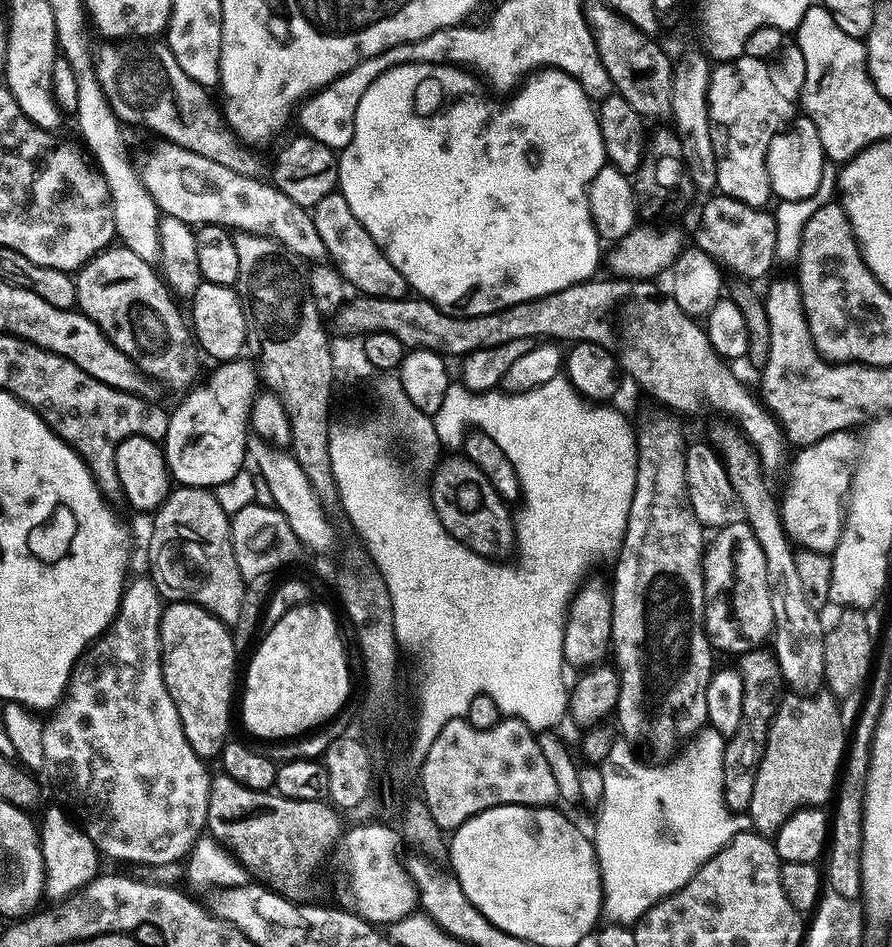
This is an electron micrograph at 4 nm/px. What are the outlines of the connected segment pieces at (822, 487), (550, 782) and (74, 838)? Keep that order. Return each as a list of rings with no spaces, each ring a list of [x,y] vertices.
[[[851,431],[835,432],[818,442],[808,444],[799,449],[792,460],[792,469],[788,472],[788,485],[784,488],[784,496],[779,497],[780,517],[784,523],[784,532],[793,545],[809,548],[815,552],[835,552],[836,543],[841,532],[844,531],[844,514],[846,511],[846,497],[852,486],[854,461],[858,456],[858,440]]]
[[[457,718],[446,722],[446,726],[442,726],[442,730],[438,734],[438,738],[434,738],[434,742],[430,746],[430,750],[426,754],[426,758],[422,762],[418,773],[418,788],[422,793],[422,799],[426,806],[429,807],[430,816],[434,818],[434,822],[443,830],[455,830],[461,828],[472,816],[482,814],[486,810],[490,810],[494,806],[530,806],[531,808],[547,808],[555,805],[558,800],[558,782],[554,782],[554,774],[550,771],[550,762],[546,762],[546,757],[542,755],[542,746],[538,739],[537,733],[528,728],[522,721],[515,718],[501,718],[498,726],[490,726],[490,730],[474,730],[474,726],[470,726],[468,721],[463,718]]]
[[[61,808],[46,809],[44,817],[38,820],[40,849],[44,859],[44,896],[52,902],[59,902],[79,888],[84,888],[101,871],[102,861],[101,853],[96,851],[94,842],[84,833],[83,827]]]

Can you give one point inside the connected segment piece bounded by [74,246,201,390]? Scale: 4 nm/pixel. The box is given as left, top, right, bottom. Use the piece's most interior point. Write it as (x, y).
(124, 295)

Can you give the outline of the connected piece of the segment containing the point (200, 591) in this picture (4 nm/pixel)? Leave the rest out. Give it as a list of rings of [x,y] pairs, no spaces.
[[[176,486],[169,491],[164,503],[155,509],[151,517],[153,520],[152,533],[148,536],[148,568],[152,571],[149,572],[150,579],[165,601],[181,600],[197,604],[214,614],[224,624],[231,626],[238,622],[238,614],[242,610],[246,581],[234,558],[229,513],[224,513],[216,495],[215,491],[191,486]]]

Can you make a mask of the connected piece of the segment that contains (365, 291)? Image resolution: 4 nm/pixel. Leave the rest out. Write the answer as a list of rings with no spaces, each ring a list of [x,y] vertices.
[[[340,191],[326,194],[326,198],[317,202],[310,211],[314,226],[318,226],[318,238],[322,238],[322,246],[326,246],[328,251],[327,259],[340,272],[345,284],[353,289],[356,287],[357,293],[387,300],[403,300],[409,295],[406,278],[402,278],[402,274],[390,266],[386,254],[382,254],[378,242],[366,234],[366,226],[354,218],[350,205]]]

